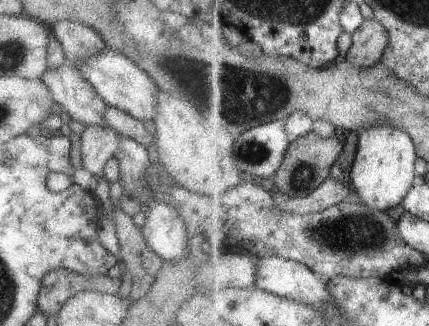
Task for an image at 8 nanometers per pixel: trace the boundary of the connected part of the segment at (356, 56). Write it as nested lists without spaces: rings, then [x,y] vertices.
[[[372,19],[352,33],[352,44],[345,54],[346,60],[360,68],[374,66],[383,59],[389,43],[389,32]]]

